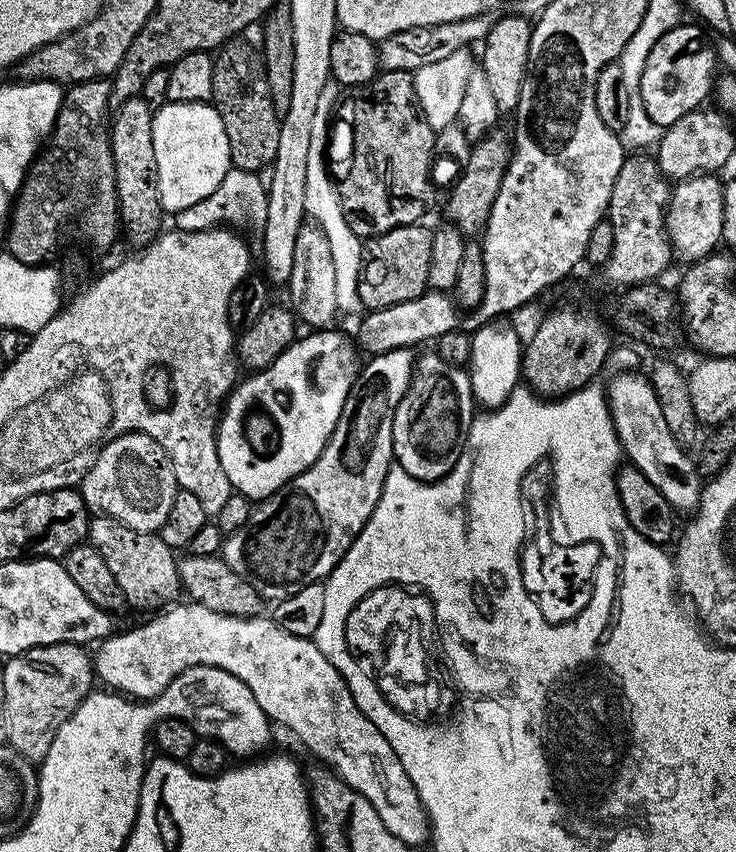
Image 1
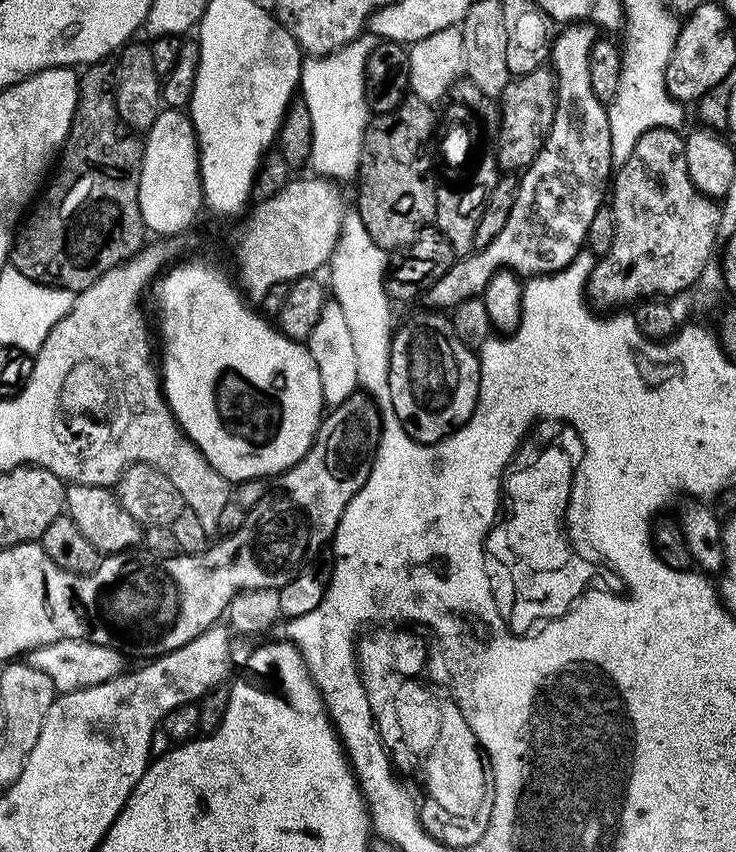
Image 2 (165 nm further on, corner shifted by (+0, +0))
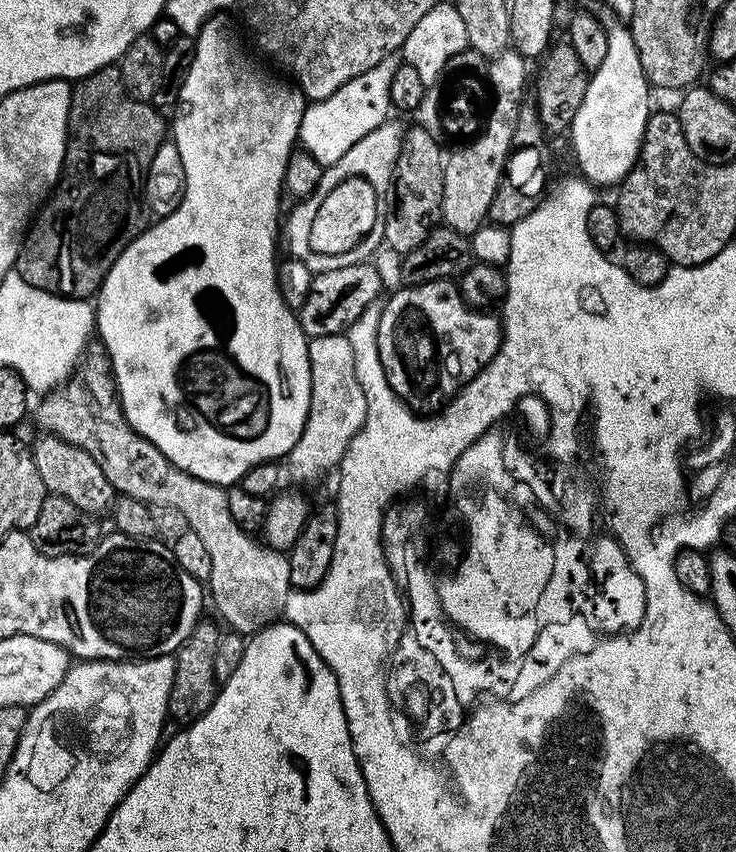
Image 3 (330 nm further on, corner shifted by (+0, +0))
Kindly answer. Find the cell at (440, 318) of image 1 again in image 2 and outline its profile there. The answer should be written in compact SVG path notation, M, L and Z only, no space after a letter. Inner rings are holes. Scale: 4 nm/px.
M572 22L561 28L564 29L555 33L550 49L550 67L556 76L554 122L538 158L534 158L532 165L523 169L519 177L510 218L506 218L506 226L502 226L502 230L486 248L453 261L450 270L423 293L422 300L425 300L427 307L435 307L437 311L443 312L456 308L463 298L480 296L490 278L501 270L529 277L552 275L568 266L587 243L590 222L605 203L610 177L614 172L611 162L610 122L607 120L606 104L595 96L590 84L590 52L592 44L598 39L597 29L587 22ZM436 296L452 297L435 304Z

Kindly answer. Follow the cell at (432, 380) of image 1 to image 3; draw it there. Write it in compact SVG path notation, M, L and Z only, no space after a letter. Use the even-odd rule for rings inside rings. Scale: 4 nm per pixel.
M435 280L401 289L388 301L385 299L380 309L378 354L382 358L382 370L394 394L413 412L435 414L491 362L494 354L498 354L502 339L502 320L491 311L471 308L460 297L459 287L452 280Z

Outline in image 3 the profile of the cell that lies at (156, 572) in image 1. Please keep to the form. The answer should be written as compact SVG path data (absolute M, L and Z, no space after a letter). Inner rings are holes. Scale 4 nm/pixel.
M40 434L36 441L31 441L30 447L45 493L66 498L66 502L74 502L78 510L97 518L103 517L103 512L105 515L116 503L116 487L112 485L110 478L106 478L106 474L102 474L102 466L98 466L98 462L94 462L94 458L86 454L86 450L70 446L70 442L66 442L61 436L51 434Z

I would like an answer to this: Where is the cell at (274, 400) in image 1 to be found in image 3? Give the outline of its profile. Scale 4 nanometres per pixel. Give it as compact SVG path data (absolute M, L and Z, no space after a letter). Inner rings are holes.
M224 18L208 20L202 26L199 36L195 37L195 42L196 53L194 54L194 62L190 62L190 74L186 74L186 82L182 82L180 99L174 108L176 117L174 117L173 120L171 117L170 120L170 136L178 146L178 154L182 154L182 170L186 170L184 200L178 206L178 210L174 210L169 216L159 217L159 219L155 221L156 225L154 225L153 228L152 225L145 227L144 231L140 233L140 236L134 238L134 242L130 242L122 250L122 254L114 262L114 266L108 271L106 278L100 283L100 291L97 292L94 297L94 332L98 337L99 343L104 345L104 353L108 356L108 361L112 363L112 377L116 380L116 395L120 401L120 408L124 411L124 417L128 425L142 438L149 440L169 462L174 466L178 466L186 474L190 474L194 478L202 478L211 484L232 486L243 478L246 474L246 470L250 470L259 464L276 462L281 458L287 457L288 452L294 446L294 442L298 442L298 438L306 426L306 418L310 410L310 394L312 391L310 390L310 358L308 357L309 337L305 336L294 309L290 306L286 306L286 302L282 302L282 294L278 290L278 278L276 277L276 266L278 263L276 244L278 248L278 229L282 224L282 215L279 212L280 191L284 186L284 175L286 174L288 159L292 157L292 153L298 144L300 123L304 117L306 107L306 97L304 93L296 87L295 83L289 82L287 79L284 79L285 81L279 80L278 77L271 76L266 69L259 68L259 66L244 53L243 46L236 41L235 34L228 29L228 24L224 21Z

